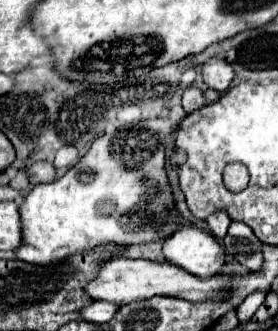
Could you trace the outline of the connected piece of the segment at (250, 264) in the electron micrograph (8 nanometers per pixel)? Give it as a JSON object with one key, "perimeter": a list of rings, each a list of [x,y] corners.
{"perimeter":[[[232,222],[222,244],[226,252],[230,252],[248,270],[258,270],[262,266],[262,242],[246,224]]]}

